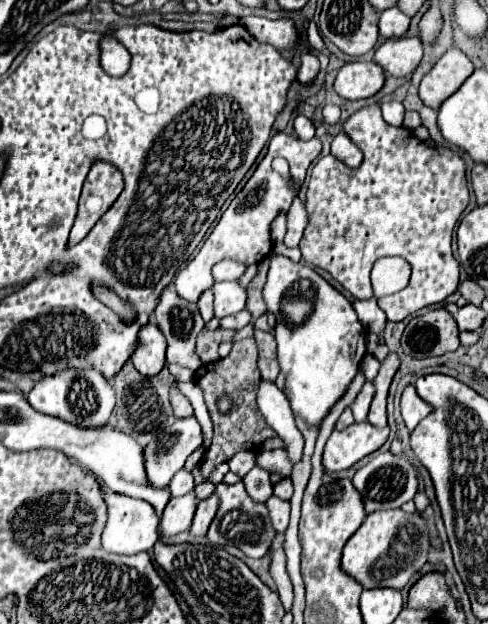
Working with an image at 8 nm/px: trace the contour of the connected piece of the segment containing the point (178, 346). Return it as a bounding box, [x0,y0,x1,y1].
[152,288,204,372]

